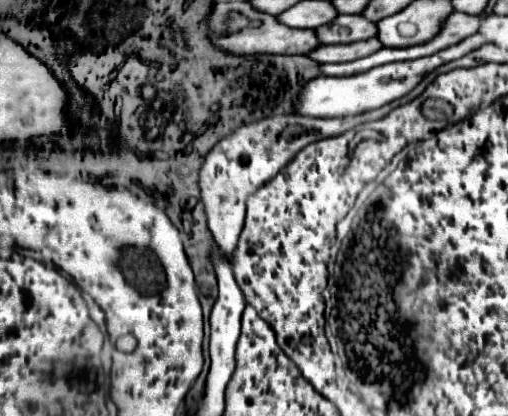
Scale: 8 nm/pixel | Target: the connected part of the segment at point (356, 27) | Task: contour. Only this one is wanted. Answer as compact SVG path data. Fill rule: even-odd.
M337 16L331 24L315 28L319 44L349 44L357 40L369 40L377 34L375 22L357 16Z

